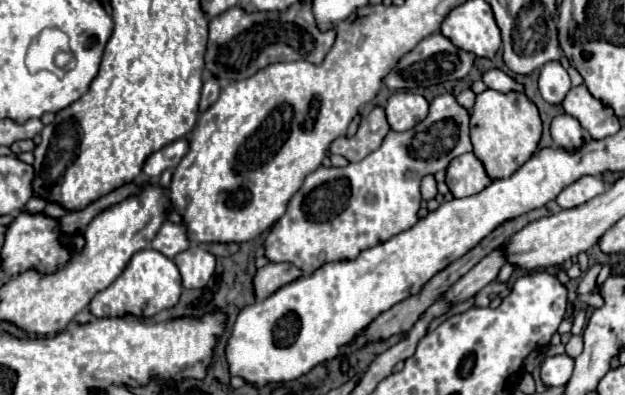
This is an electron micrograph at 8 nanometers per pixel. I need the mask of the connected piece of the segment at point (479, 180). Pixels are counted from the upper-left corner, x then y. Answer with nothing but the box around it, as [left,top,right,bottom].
[446,153,494,197]

